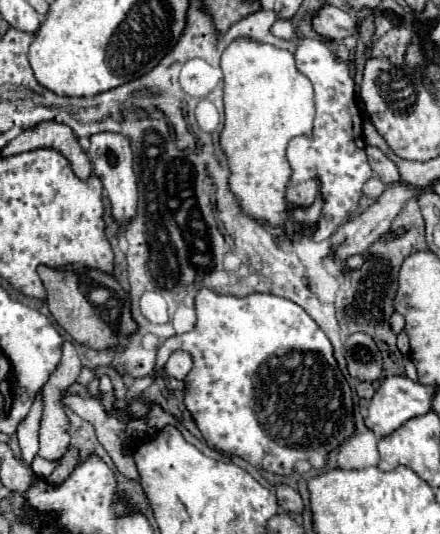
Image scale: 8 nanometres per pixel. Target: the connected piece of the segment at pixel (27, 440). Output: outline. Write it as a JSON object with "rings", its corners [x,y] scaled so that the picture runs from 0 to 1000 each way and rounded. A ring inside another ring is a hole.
{"rings":[[[86,732],[68,773],[41,796],[41,807],[36,807],[48,856],[55,856],[55,865],[66,875],[86,850],[86,800],[91,800],[91,785],[95,785],[95,766],[100,766],[100,740],[95,740],[95,732]]]}

